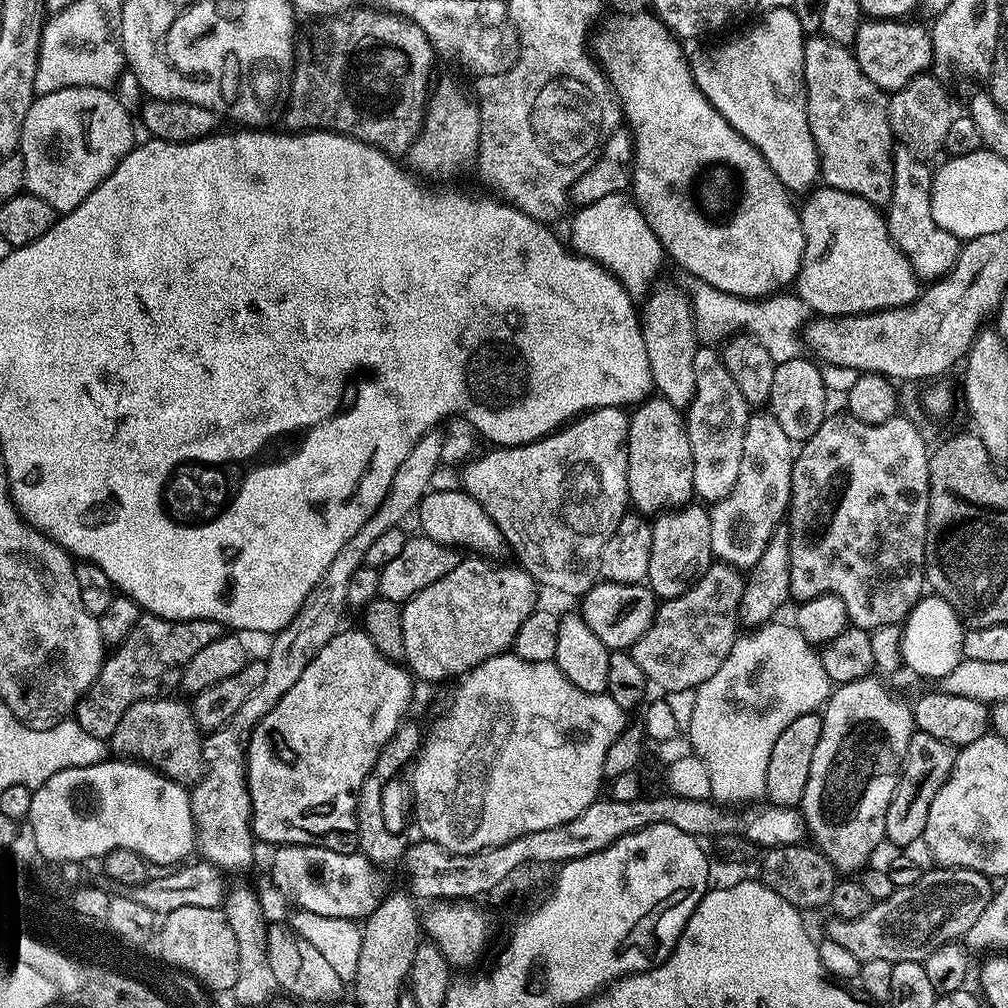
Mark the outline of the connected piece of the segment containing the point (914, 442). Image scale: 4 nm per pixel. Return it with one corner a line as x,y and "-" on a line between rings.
832,414
824,419
822,426
818,426
818,434
814,434
799,445
792,462
792,499
786,513
788,545
790,546
790,590
793,601
803,602
810,598
818,598
822,594
834,594
842,598
842,602
846,602
848,619
857,628
871,630
878,626
903,625
910,610
926,592
924,543
928,529
928,507
930,506
929,455
930,444
924,441
923,434
903,414
894,415
880,425
867,424
849,414
843,414
843,416

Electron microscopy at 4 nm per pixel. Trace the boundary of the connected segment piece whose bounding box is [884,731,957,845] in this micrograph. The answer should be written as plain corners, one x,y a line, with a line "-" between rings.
913,731
904,768
900,771
900,781
894,790
894,798
886,810
886,830
884,835
887,843
912,844
921,839
926,826
926,814
934,802
938,790
952,776
952,767
956,761
957,749
953,745
942,742
938,738
930,738
930,734

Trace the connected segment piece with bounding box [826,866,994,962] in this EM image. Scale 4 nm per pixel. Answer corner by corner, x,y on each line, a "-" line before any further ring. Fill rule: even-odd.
933,867
933,872
921,871
914,886
898,888
890,898
877,900
862,918
829,919
827,939
838,942
850,950
854,958
866,961
870,958
883,960
918,960
934,954
938,946
959,941
978,922
978,918
992,901
994,884
989,877
969,868
946,869

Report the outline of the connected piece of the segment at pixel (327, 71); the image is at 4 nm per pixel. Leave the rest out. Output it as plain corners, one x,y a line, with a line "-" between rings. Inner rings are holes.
354,8
342,12
338,16
325,16
309,24
312,25
305,32
303,29
299,33
298,39
294,44
292,82
288,85
288,99
282,112
283,127
290,132
306,132
309,130
340,132
343,136
349,136
355,140
372,144
375,148
382,149
383,152
388,153
393,158
407,153
416,140
421,126
424,125
424,110
428,107
430,85
434,80
432,63
438,60
437,53
434,51
432,43
426,38
426,34
422,34
422,30
418,30
418,26
414,26
414,22
410,22
405,16
395,16
393,12
383,12
380,8

